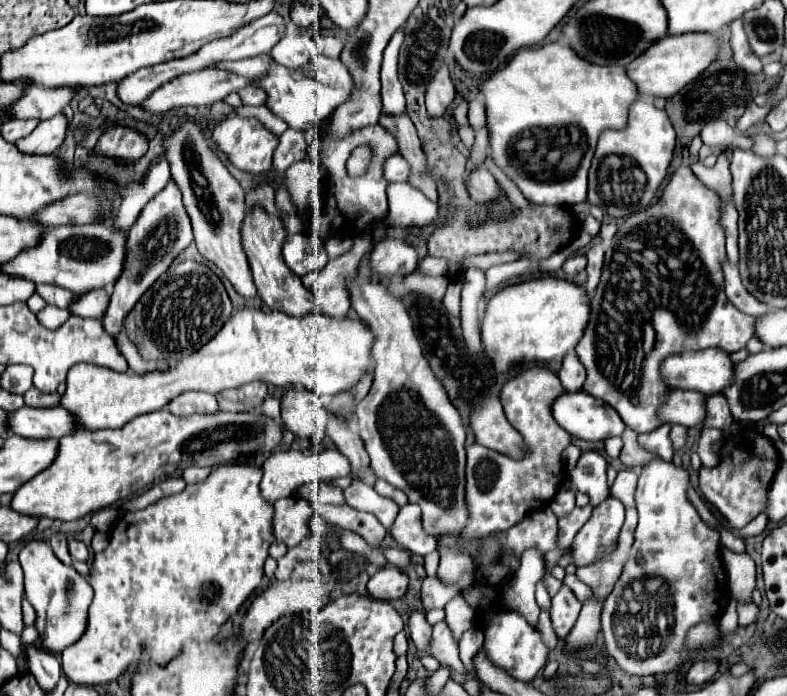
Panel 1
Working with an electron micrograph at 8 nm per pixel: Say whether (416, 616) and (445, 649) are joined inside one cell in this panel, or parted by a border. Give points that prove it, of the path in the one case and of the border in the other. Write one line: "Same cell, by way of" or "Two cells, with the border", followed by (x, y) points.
Two cells, with the border (421, 655), (422, 652), (430, 645), (430, 640), (432, 637), (432, 626)

